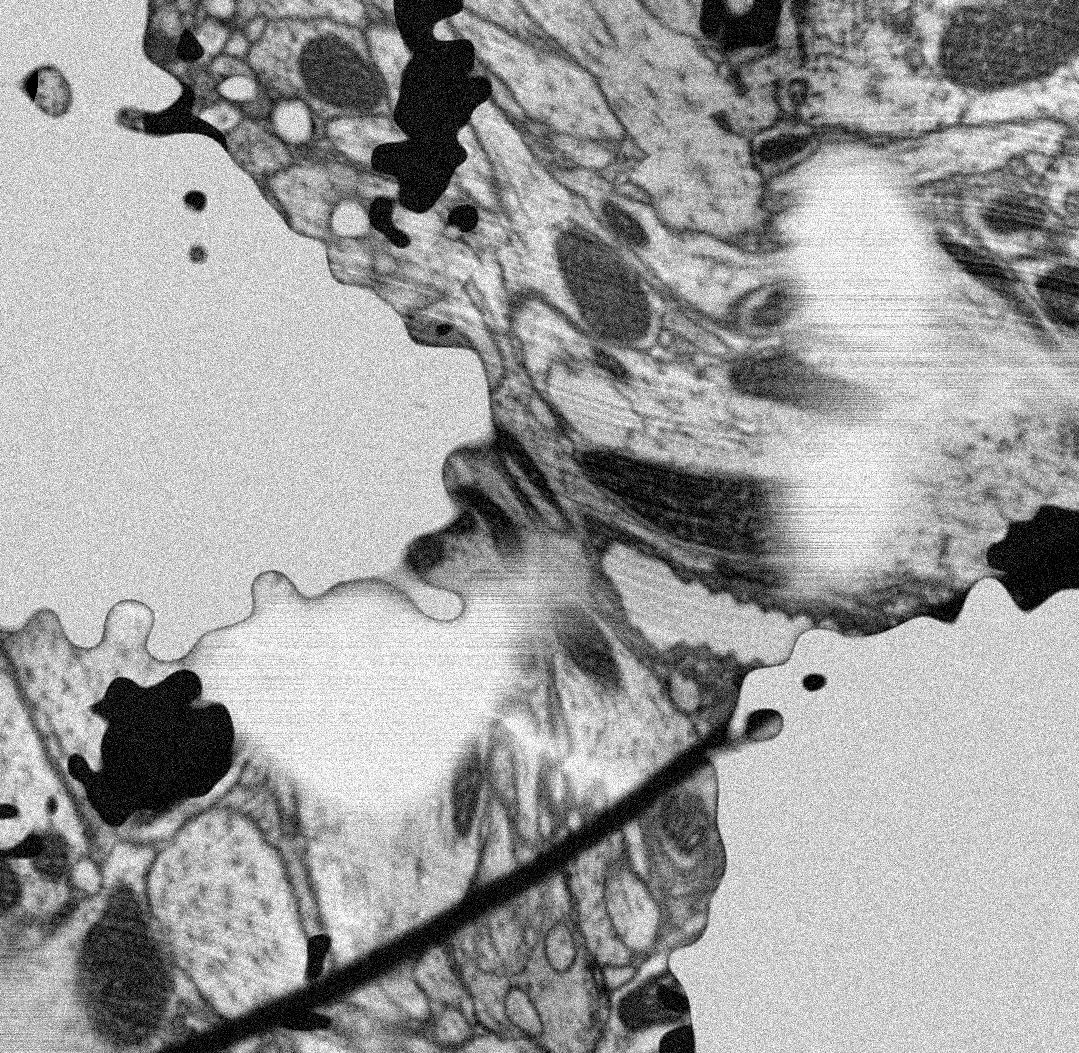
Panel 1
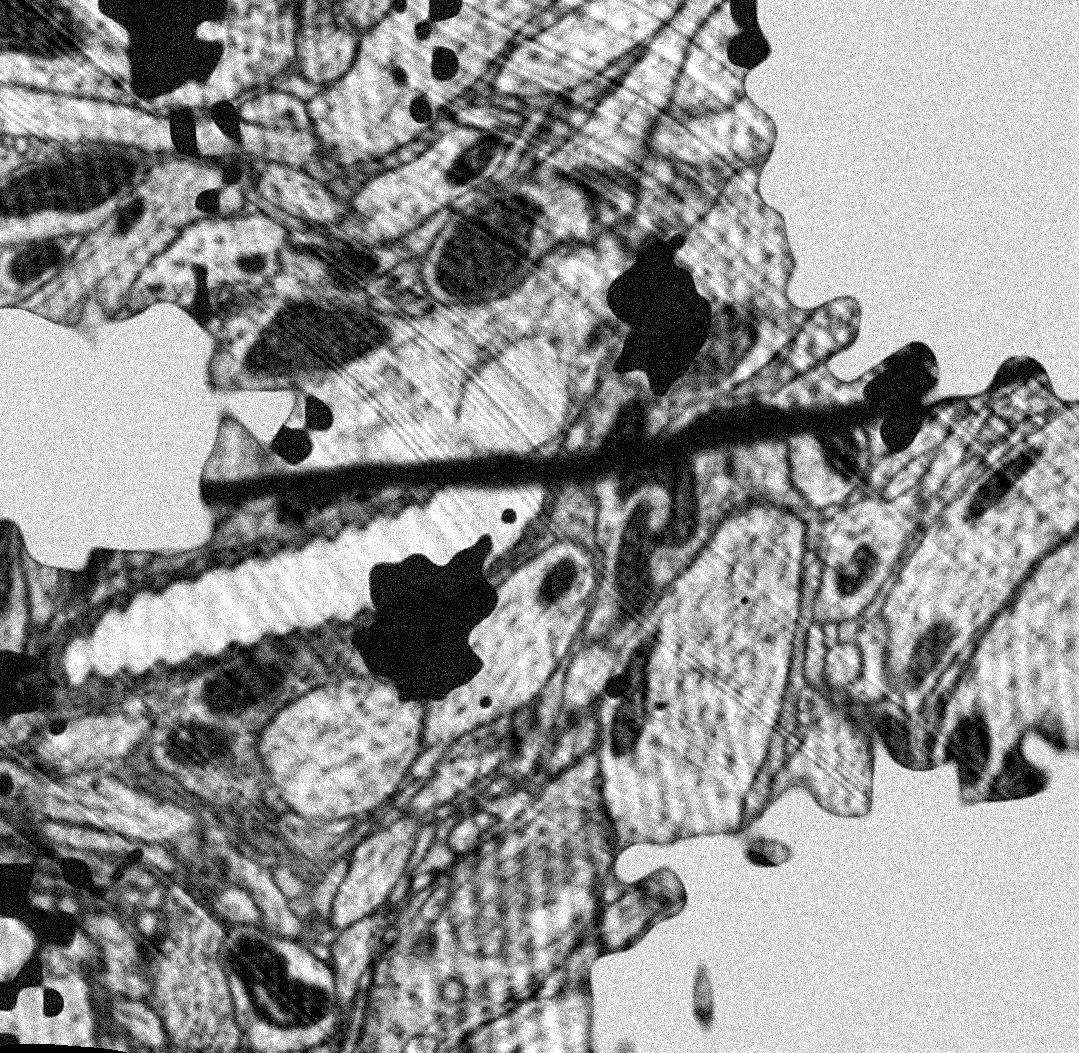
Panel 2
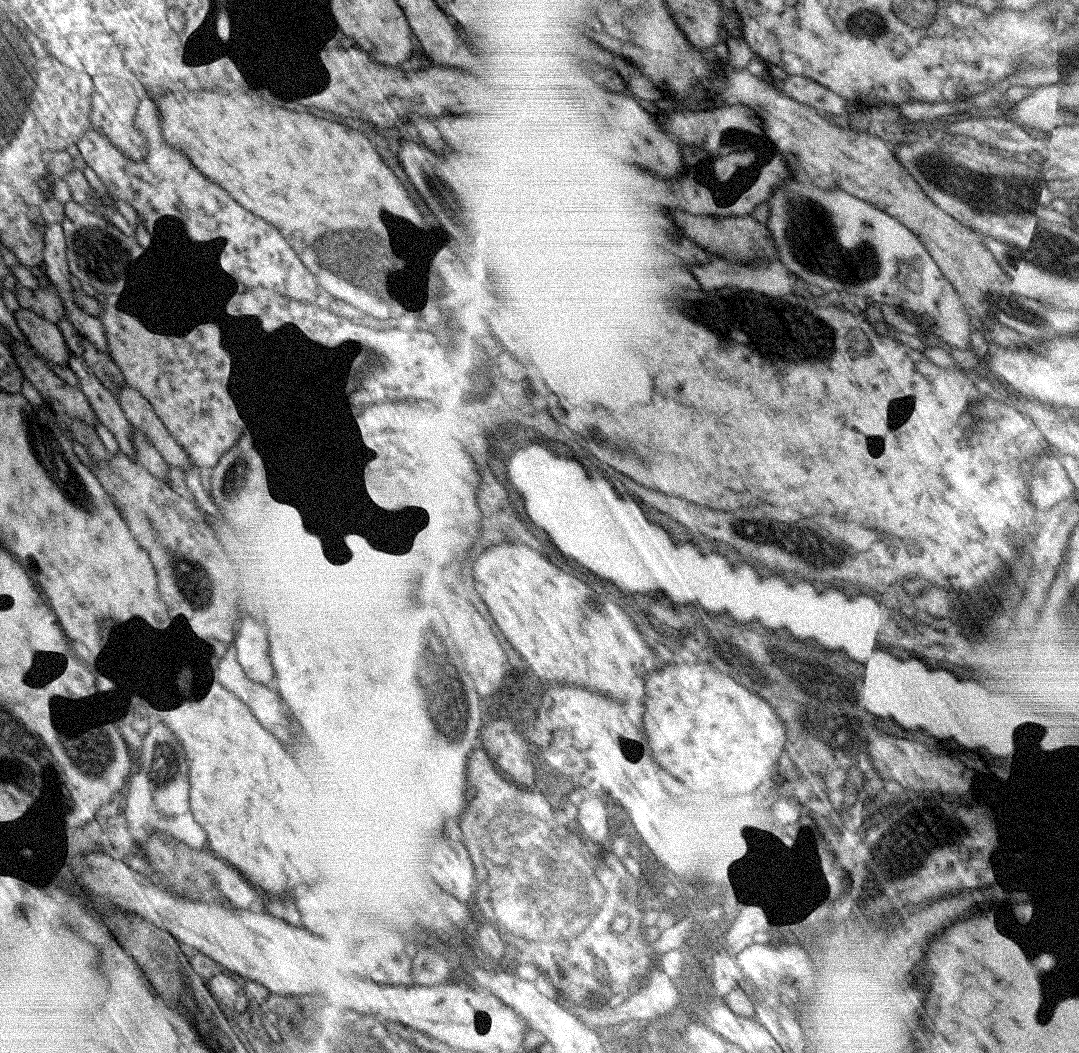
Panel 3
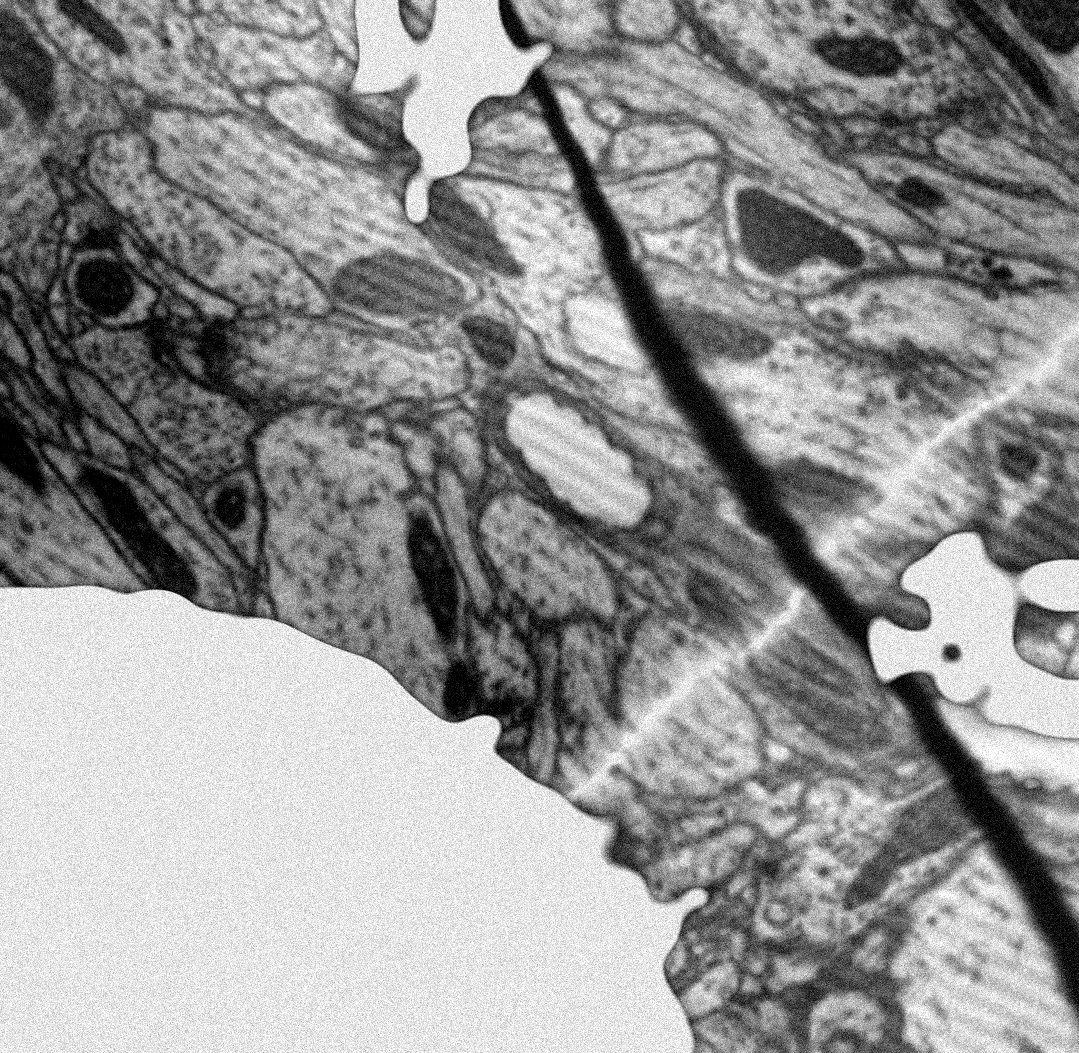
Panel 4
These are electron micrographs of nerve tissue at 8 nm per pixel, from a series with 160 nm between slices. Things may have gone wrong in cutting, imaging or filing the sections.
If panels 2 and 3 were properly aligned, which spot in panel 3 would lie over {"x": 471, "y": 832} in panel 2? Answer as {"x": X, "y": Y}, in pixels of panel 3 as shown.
{"x": 597, "y": 822}

